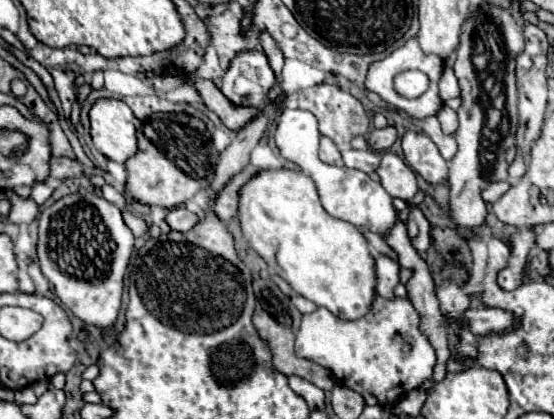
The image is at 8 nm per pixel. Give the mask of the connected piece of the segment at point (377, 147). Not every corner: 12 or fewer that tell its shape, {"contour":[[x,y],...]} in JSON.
{"contour":[[395,127],[375,129],[367,137],[379,153],[397,141]]}

